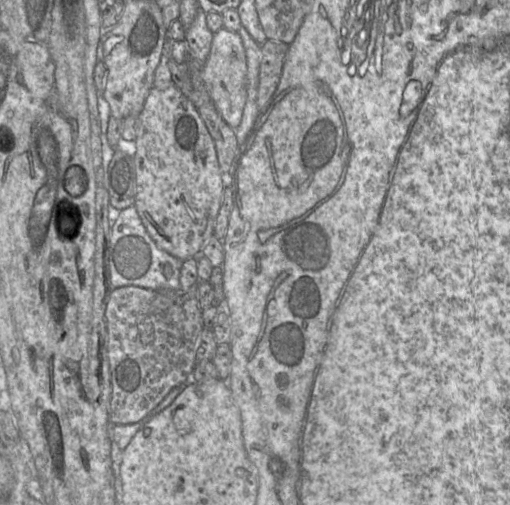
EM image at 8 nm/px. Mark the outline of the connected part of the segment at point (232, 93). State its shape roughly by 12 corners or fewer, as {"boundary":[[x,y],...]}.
{"boundary":[[238,32],[214,33],[202,79],[224,121],[237,128],[247,99]]}

